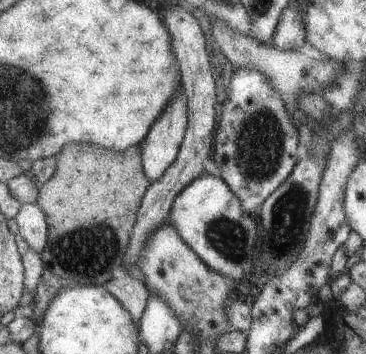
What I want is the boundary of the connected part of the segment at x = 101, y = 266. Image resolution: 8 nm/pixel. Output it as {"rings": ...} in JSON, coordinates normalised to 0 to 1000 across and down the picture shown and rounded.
{"rings":[[[197,401],[175,418],[153,492],[109,523],[101,573],[126,602],[131,695],[117,706],[123,757],[205,805],[287,805],[333,763],[339,718],[358,695],[377,593],[418,514],[391,472],[391,421],[366,410],[339,429],[290,424],[265,407]]]}

